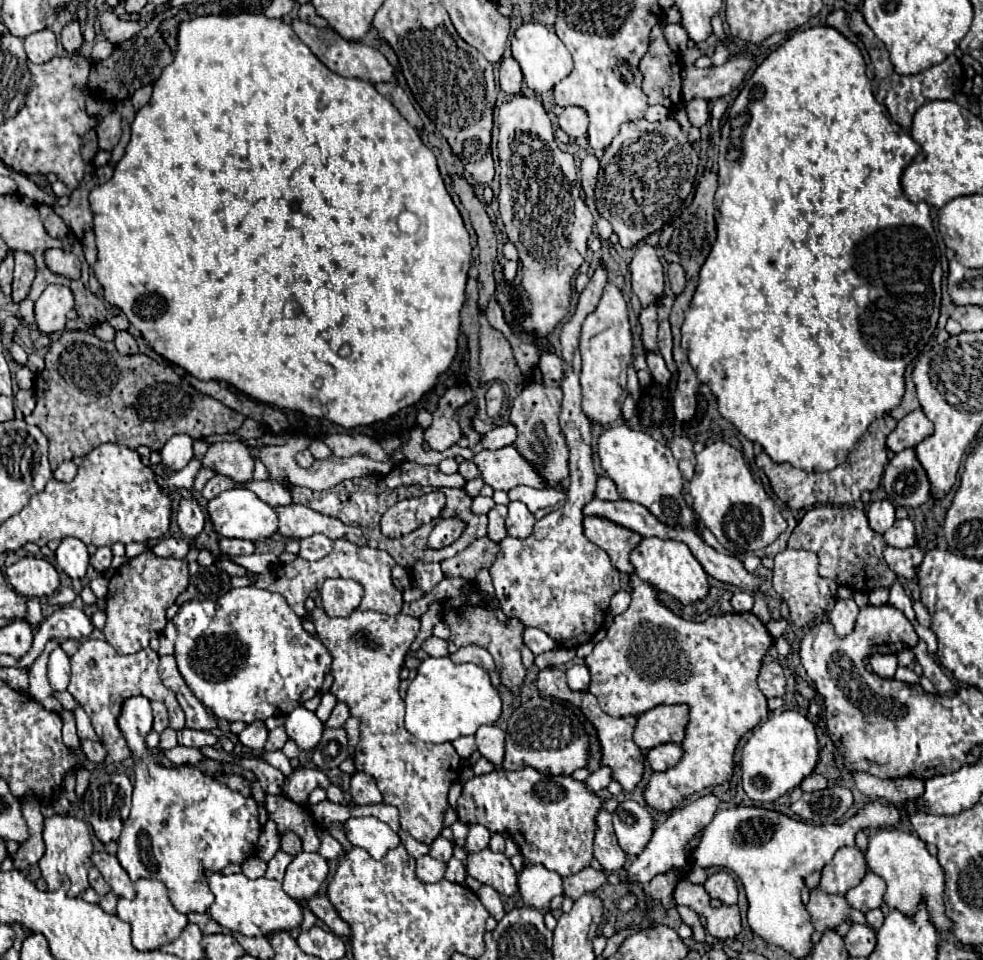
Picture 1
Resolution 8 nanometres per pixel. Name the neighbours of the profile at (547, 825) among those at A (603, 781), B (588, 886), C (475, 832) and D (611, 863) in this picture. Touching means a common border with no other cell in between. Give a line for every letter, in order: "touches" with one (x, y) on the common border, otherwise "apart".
A: touches (589, 788)
B: touches (576, 872)
C: touches (482, 825)
D: touches (594, 832)

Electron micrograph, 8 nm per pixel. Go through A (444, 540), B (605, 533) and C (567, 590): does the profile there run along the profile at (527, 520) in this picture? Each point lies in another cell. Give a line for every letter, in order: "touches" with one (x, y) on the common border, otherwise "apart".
A: apart
B: apart
C: touches (524, 537)

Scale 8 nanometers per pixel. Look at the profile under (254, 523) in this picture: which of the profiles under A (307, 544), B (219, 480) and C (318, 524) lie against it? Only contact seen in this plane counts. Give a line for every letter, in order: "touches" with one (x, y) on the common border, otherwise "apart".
A: apart
B: touches (222, 491)
C: touches (278, 520)

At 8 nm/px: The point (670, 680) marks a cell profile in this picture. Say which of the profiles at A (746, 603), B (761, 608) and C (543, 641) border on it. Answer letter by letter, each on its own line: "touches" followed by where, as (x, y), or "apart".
A: touches (742, 612)
B: touches (757, 617)
C: apart

